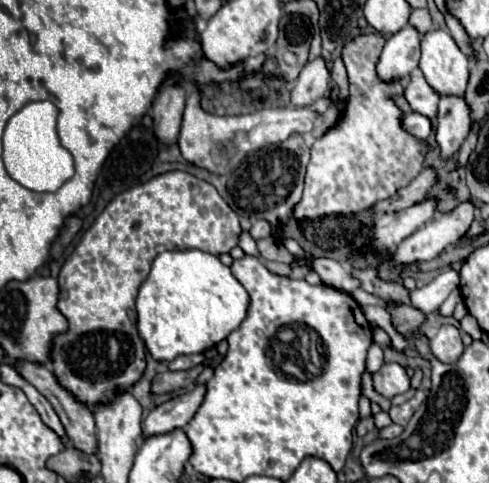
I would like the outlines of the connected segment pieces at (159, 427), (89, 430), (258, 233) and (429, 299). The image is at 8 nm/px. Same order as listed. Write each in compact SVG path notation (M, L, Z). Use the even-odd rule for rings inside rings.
M196 386L188 394L182 394L156 406L142 422L142 436L148 438L168 434L176 428L184 428L196 414L202 398L204 398L204 386Z
M16 362L16 366L20 368L22 376L54 406L56 414L60 416L60 420L62 420L62 424L64 424L64 428L66 428L66 434L68 434L70 442L72 442L78 450L82 450L82 452L96 452L94 416L92 416L90 408L88 408L84 402L80 402L70 390L66 390L66 388L58 382L58 378L56 378L54 372L52 372L52 366L50 366L50 364L40 366L40 364L32 364L32 362Z
M258 220L250 229L250 235L254 240L270 236L271 226L266 220Z
M446 270L442 272L440 276L436 276L430 284L426 284L424 288L416 288L410 292L410 298L412 298L412 304L428 314L428 312L434 312L440 308L440 304L448 298L448 294L458 288L460 284L460 278L458 278L458 272L456 270Z

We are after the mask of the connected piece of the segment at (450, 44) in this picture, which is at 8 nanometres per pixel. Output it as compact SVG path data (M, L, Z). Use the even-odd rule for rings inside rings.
M436 28L422 38L420 68L426 82L440 94L462 96L468 84L468 58L460 52L448 30Z

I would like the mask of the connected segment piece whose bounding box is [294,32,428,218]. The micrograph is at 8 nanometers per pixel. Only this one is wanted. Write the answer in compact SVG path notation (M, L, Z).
M380 32L358 34L344 44L342 60L350 80L348 106L344 118L312 146L304 196L294 210L294 218L358 214L380 200L392 198L422 172L428 144L402 128L404 112L394 102L396 96L404 96L406 86L402 80L382 80L376 74L384 44L386 38Z

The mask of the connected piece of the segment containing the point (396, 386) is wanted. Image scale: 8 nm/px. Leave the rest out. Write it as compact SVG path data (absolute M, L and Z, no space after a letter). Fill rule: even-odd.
M392 362L384 364L376 374L374 374L374 388L386 398L392 398L396 394L404 394L410 390L410 376L406 374L404 366Z

